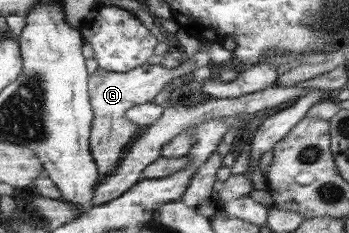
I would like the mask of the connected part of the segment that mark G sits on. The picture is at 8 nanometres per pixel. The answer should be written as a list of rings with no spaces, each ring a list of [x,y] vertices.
[[[201,41],[199,50],[190,59],[185,59],[180,66],[172,69],[163,68],[159,64],[147,64],[129,72],[109,72],[98,67],[90,75],[90,95],[95,113],[91,127],[90,149],[98,164],[101,178],[107,178],[118,170],[119,163],[124,157],[123,154],[126,154],[132,142],[144,129],[127,117],[128,112],[135,106],[153,103],[153,100],[161,94],[161,90],[170,88],[169,85],[173,78],[182,77],[197,68],[203,68],[203,66],[212,67],[209,46],[213,43],[213,41]]]

